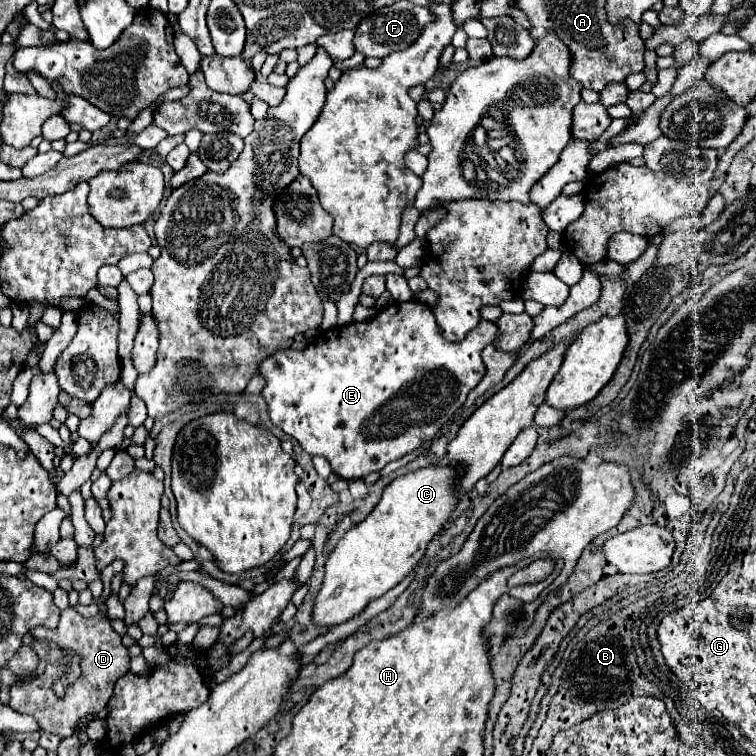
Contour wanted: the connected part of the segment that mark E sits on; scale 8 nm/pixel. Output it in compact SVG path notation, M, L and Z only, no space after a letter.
M420 301L392 303L370 321L322 331L302 351L292 347L280 349L260 361L258 375L266 381L262 397L268 405L270 421L294 437L306 453L324 455L332 471L342 479L362 479L372 471L380 471L386 463L418 449L452 419L456 409L464 405L466 395L486 375L480 355L486 345L494 343L496 333L496 325L482 319L466 339L450 343L440 335L428 305Z

